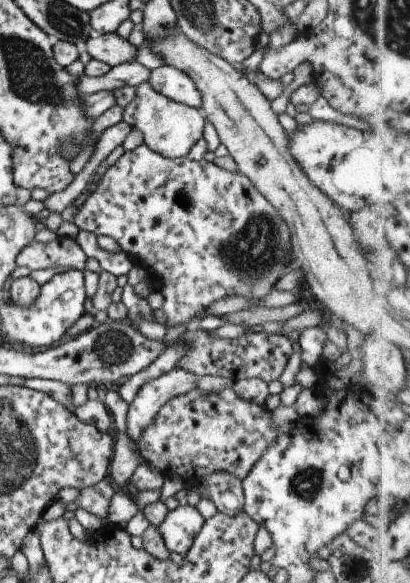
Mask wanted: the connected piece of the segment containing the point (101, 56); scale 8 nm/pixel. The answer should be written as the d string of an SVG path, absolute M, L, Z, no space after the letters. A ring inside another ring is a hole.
M92 34L82 48L91 58L110 67L133 62L139 50L117 34Z

